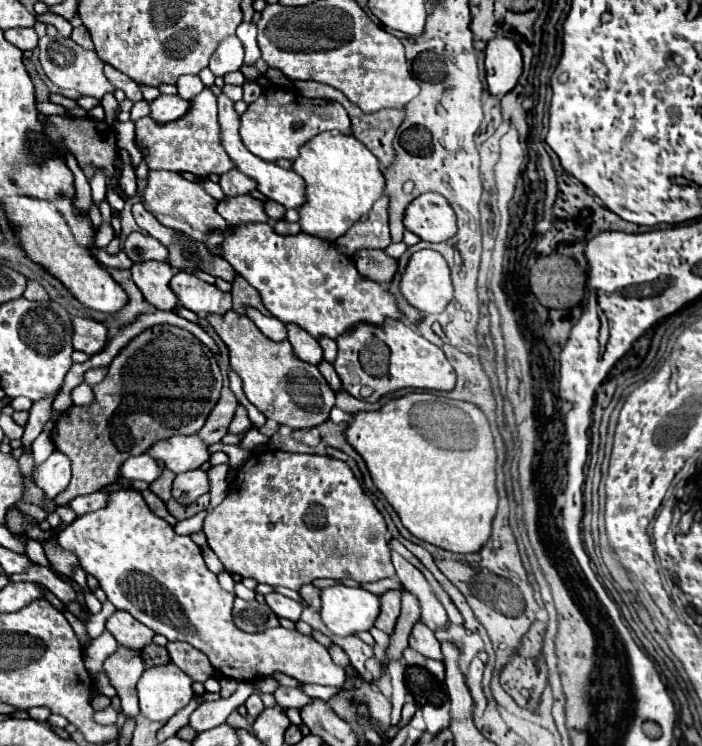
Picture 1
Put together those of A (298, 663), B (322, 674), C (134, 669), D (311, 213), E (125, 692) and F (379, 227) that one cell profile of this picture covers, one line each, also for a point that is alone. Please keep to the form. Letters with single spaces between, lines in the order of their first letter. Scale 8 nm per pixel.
A B
C E
D
F

